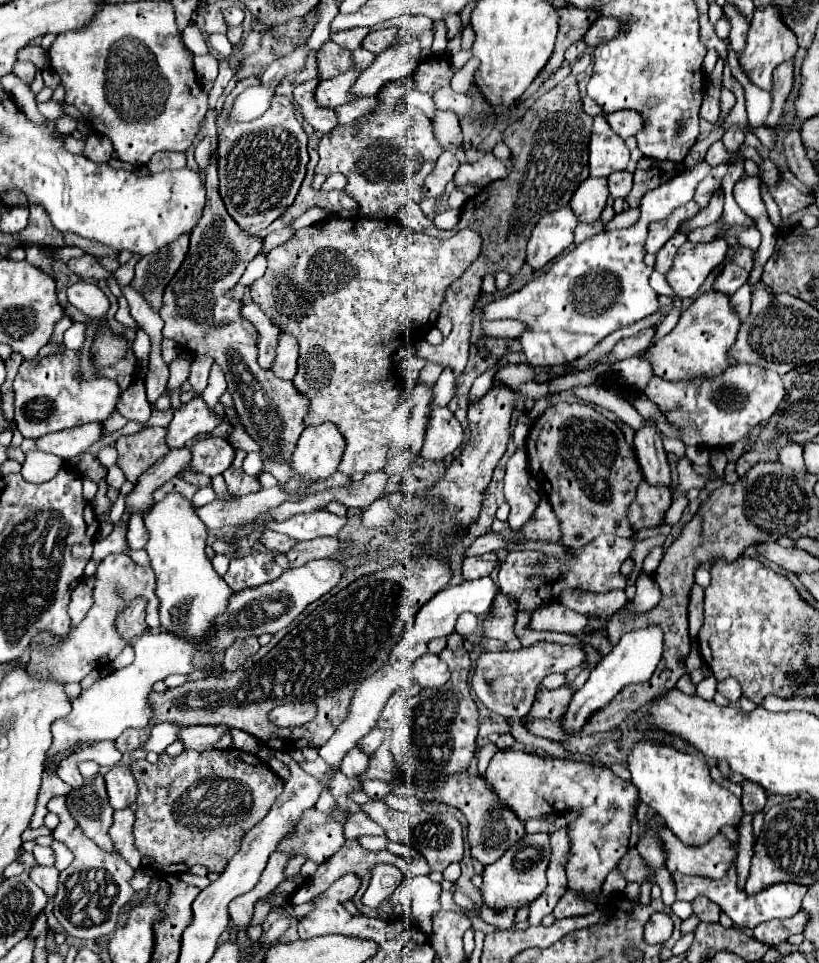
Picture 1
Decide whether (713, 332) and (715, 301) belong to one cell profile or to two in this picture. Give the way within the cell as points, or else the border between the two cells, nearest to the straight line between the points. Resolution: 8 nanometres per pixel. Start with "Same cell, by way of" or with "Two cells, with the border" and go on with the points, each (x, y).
Same cell, by way of (699, 316)

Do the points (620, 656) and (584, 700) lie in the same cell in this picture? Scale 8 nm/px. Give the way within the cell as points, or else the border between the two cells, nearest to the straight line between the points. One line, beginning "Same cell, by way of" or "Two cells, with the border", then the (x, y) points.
Same cell, by way of (602, 678)

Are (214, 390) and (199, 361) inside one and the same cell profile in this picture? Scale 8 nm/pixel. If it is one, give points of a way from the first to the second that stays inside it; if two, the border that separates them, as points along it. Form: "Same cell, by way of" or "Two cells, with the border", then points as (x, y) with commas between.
Two cells, with the border (201, 394), (208, 385), (208, 381), (210, 380), (210, 371), (212, 369), (213, 363), (215, 363)

